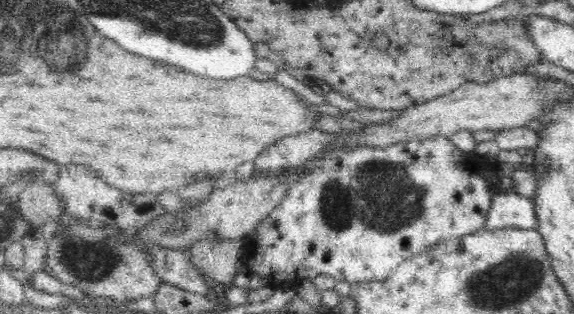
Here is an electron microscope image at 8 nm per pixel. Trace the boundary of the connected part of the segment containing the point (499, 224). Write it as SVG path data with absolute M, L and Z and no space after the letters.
M513 192L495 194L491 199L484 229L493 232L501 228L537 229L534 199Z

